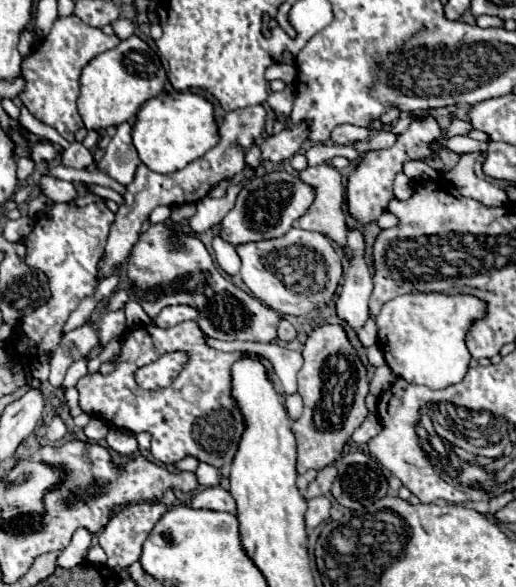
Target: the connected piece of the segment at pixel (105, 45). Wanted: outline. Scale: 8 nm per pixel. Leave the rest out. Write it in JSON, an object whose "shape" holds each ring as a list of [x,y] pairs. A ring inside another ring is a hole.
{"shape":[[[77,16],[57,18],[49,36],[37,46],[37,50],[23,58],[21,74],[27,82],[27,90],[19,96],[19,100],[27,106],[27,110],[43,124],[55,128],[67,142],[75,140],[75,132],[83,126],[83,120],[77,112],[79,98],[79,76],[81,70],[101,52],[107,52],[119,44],[115,34],[107,36],[99,28],[89,28]]]}

